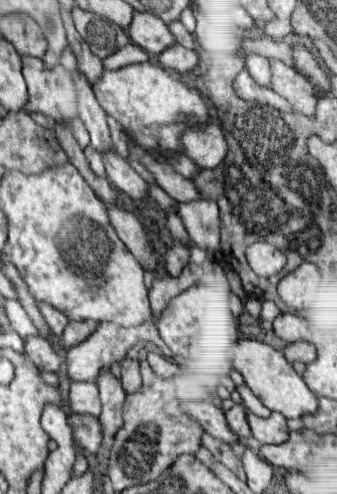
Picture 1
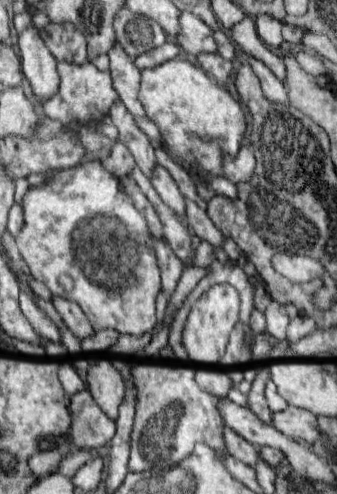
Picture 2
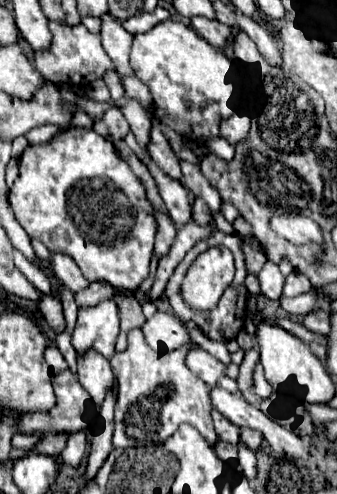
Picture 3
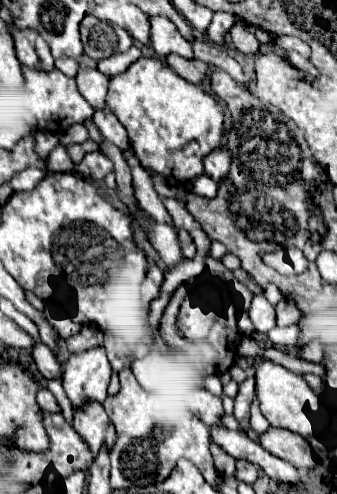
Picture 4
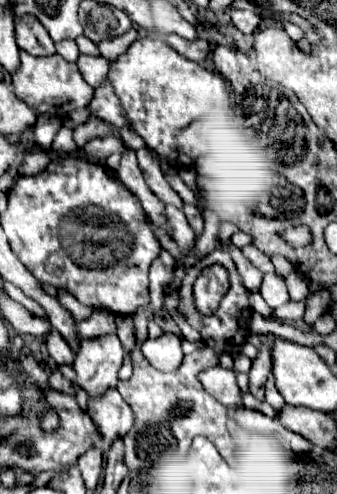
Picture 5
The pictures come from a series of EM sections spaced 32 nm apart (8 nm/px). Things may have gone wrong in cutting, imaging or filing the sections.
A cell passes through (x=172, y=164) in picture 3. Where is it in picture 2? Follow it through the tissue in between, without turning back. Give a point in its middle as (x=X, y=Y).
(x=163, y=182)

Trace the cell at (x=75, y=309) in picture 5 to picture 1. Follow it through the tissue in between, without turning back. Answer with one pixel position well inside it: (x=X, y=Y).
(x=57, y=321)

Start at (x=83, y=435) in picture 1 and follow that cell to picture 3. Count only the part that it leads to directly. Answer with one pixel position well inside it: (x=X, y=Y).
(x=75, y=411)

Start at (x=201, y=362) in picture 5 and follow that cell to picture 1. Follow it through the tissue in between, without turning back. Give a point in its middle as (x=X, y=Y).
(x=157, y=434)

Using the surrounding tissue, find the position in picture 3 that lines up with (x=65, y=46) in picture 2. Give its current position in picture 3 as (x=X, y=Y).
(x=57, y=3)

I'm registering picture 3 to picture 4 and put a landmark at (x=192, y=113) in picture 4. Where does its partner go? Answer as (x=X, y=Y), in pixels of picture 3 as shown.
(x=215, y=78)

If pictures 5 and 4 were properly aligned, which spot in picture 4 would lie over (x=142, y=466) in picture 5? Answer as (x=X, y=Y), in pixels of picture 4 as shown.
(x=125, y=486)

